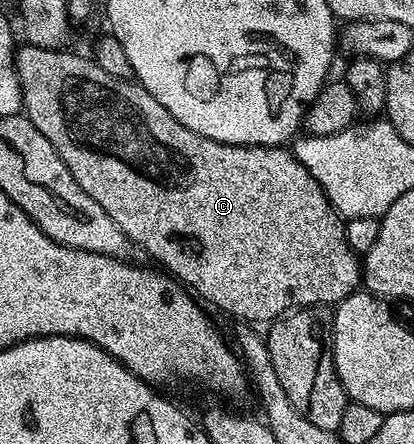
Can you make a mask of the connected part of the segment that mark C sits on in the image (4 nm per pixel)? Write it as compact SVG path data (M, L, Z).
M29 43L17 47L16 73L22 86L23 115L27 116L30 122L34 122L34 126L38 126L42 134L46 134L50 146L58 150L58 158L62 158L70 174L74 174L74 182L78 182L78 186L82 186L82 190L90 194L90 198L94 198L94 202L98 202L98 206L102 206L102 210L106 210L106 214L110 214L114 222L118 222L122 234L126 234L139 248L144 249L151 259L153 256L165 273L173 272L182 283L189 284L184 286L189 289L197 288L192 290L198 293L199 299L205 305L213 304L214 307L244 320L240 322L279 320L285 312L291 312L294 306L297 308L335 306L361 287L362 264L357 252L350 250L350 244L346 242L345 221L326 198L318 182L314 182L310 172L302 166L302 162L298 162L292 151L284 146L275 148L223 144L214 142L214 138L194 134L194 130L182 126L182 122L178 122L178 118L174 118L174 114L170 114L170 110L166 110L166 106L162 106L162 102L154 99L138 82L114 77L113 74L102 70L102 67L87 55L79 56L76 52L68 51L39 48Z

